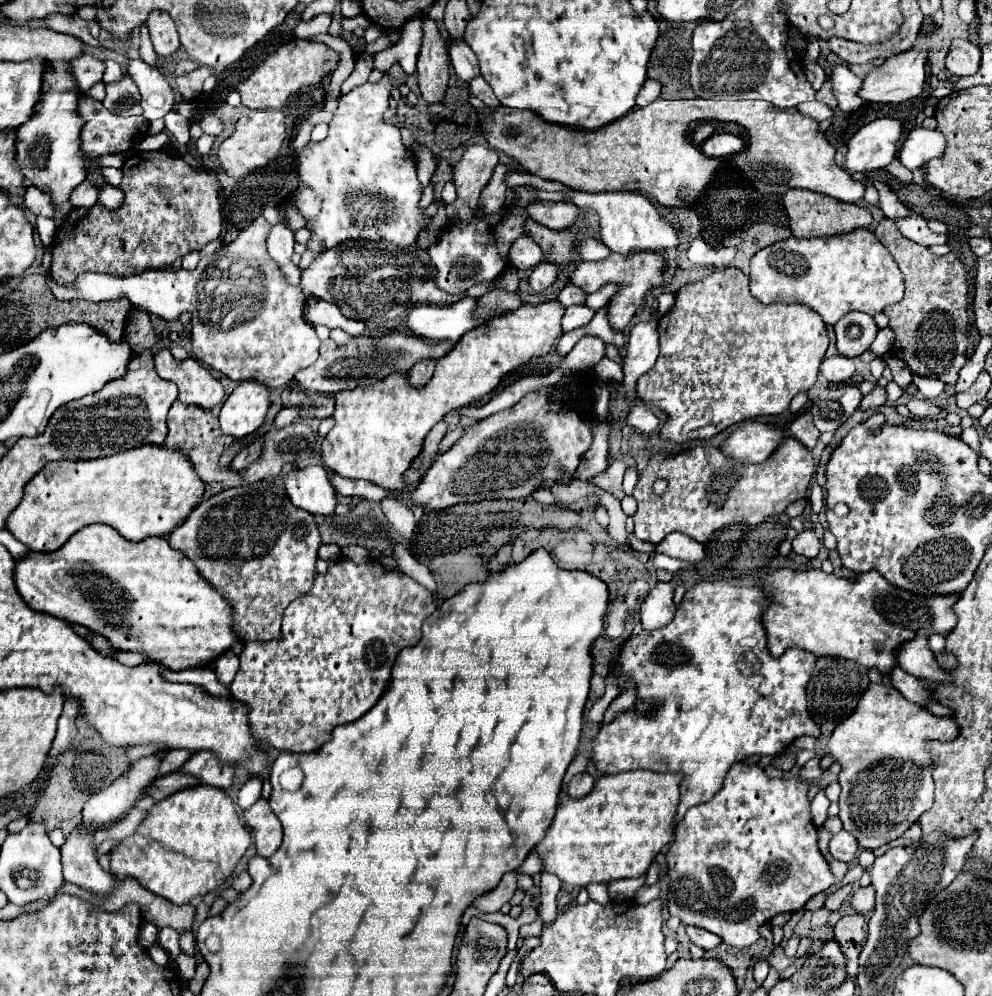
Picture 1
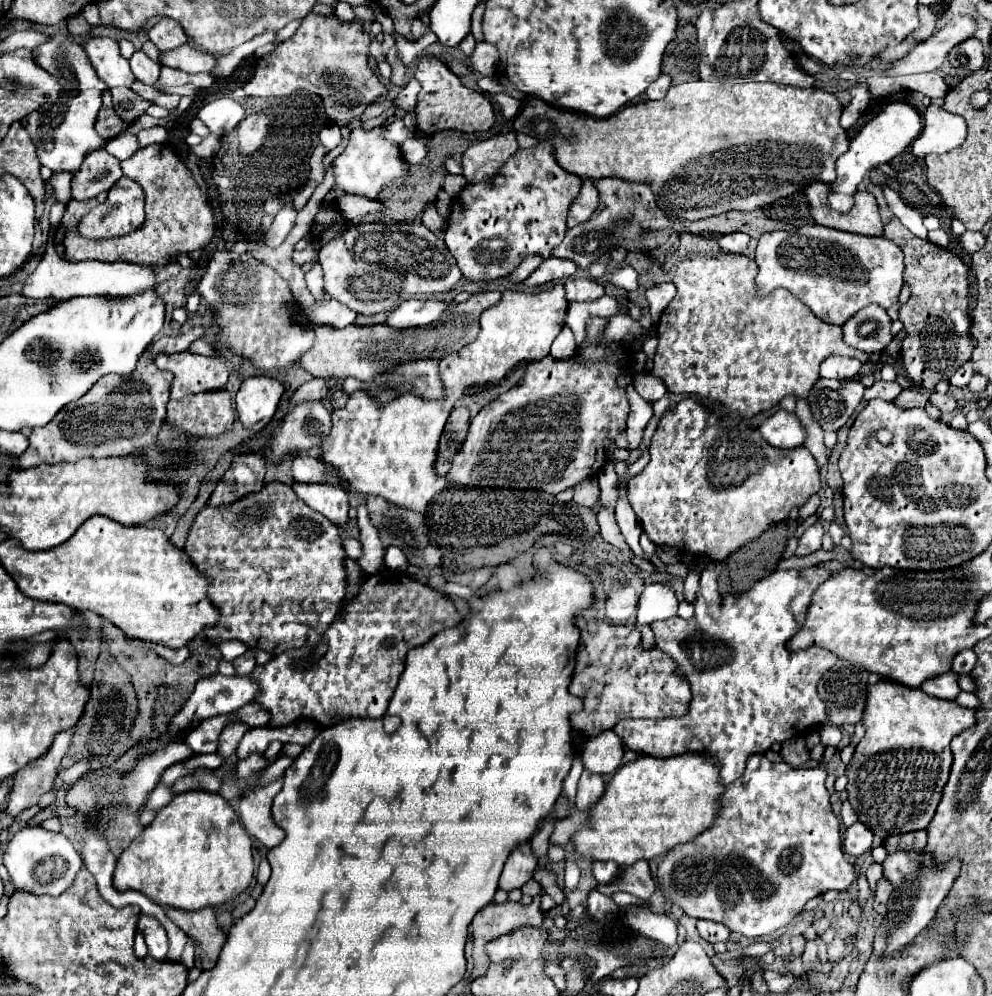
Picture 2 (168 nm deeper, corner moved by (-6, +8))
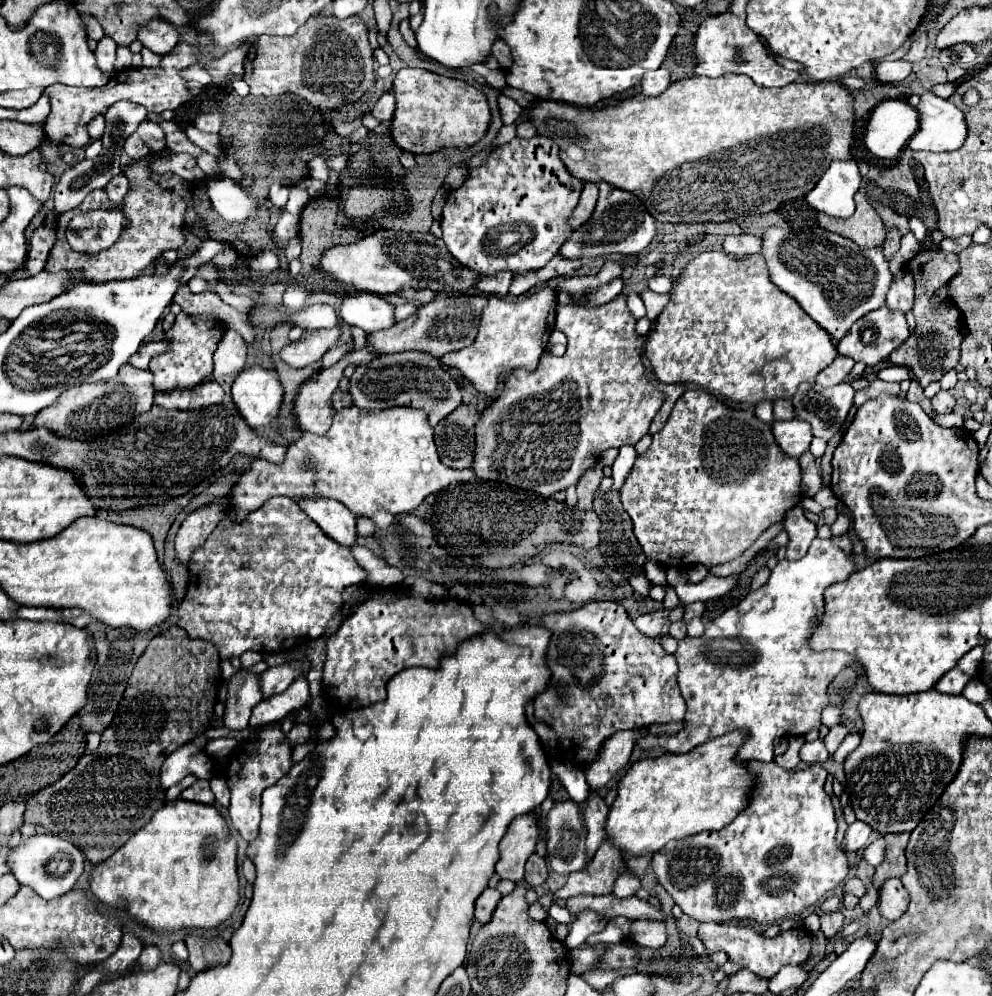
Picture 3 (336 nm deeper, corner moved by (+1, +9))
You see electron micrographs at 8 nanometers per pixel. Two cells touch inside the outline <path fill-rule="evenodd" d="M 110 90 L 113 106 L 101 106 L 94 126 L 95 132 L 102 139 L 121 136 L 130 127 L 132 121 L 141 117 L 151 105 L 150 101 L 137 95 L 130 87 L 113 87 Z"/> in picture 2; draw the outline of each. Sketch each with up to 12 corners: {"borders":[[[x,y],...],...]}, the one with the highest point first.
{"borders":[[[130,87],[110,90],[112,109],[124,122],[141,117],[151,105]],[[101,106],[94,129],[102,139],[126,132],[112,107]]]}

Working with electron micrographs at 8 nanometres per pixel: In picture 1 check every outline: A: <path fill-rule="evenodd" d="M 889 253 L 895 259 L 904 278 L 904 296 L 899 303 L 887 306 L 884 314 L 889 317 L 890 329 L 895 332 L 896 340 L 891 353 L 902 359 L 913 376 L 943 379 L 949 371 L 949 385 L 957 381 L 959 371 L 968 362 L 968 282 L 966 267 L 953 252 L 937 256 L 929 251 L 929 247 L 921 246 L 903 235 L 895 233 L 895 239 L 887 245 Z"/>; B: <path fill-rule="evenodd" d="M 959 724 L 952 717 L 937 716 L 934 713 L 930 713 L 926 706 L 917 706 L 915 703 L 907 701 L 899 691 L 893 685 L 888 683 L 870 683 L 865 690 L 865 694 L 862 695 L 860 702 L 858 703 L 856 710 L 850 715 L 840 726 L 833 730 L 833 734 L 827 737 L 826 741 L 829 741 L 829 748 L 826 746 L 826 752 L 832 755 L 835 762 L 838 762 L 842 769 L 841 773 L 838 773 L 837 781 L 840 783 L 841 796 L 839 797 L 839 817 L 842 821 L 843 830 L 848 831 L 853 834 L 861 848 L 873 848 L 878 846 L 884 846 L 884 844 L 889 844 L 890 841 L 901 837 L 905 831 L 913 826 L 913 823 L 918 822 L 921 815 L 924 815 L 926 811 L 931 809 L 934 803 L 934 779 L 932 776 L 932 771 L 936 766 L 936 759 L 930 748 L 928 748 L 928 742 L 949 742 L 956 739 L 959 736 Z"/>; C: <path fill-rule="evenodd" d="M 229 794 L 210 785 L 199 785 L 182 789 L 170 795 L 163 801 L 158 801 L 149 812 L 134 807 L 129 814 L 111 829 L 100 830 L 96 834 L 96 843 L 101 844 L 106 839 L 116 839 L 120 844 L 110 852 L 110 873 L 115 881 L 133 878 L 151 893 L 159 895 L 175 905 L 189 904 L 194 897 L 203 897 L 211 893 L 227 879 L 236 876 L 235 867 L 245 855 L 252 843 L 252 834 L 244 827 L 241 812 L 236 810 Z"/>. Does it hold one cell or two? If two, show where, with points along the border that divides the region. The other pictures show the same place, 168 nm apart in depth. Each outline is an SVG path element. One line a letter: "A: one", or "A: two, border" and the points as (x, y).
A: one
B: one
C: two, border (148, 812), (136, 829), (120, 842)

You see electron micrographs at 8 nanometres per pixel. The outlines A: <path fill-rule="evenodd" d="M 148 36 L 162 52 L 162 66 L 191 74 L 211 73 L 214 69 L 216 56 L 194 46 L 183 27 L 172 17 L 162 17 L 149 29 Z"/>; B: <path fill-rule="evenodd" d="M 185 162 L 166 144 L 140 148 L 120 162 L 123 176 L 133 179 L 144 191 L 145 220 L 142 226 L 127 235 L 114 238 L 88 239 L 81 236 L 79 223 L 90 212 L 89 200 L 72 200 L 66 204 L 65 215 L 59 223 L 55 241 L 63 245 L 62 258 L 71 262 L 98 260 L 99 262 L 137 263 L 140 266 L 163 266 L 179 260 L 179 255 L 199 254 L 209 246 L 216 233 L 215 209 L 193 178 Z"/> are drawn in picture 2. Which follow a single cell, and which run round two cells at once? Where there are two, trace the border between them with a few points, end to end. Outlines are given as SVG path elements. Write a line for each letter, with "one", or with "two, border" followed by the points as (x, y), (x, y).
A: two, border (190, 42), (176, 47), (162, 52)
B: one

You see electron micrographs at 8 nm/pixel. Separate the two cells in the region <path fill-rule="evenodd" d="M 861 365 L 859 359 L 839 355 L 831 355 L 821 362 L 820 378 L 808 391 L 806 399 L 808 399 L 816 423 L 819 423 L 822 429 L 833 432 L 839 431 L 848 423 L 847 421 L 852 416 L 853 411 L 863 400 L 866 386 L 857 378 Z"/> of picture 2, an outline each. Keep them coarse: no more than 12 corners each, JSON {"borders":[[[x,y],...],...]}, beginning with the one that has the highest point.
{"borders":[[[831,355],[821,362],[820,378],[857,377],[859,359]],[[819,378],[808,391],[824,430],[839,431],[863,400],[859,378]]]}

